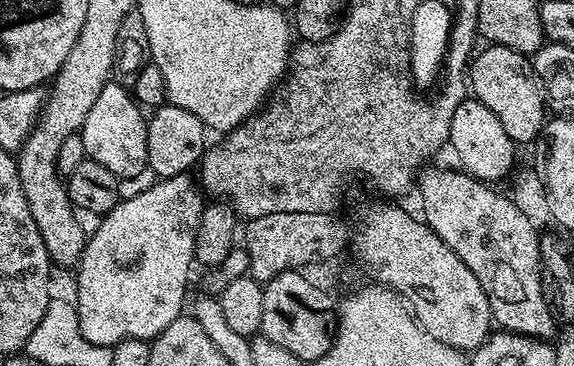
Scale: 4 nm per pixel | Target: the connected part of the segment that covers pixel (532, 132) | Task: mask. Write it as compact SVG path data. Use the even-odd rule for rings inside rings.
M491 44L483 48L485 50L481 54L479 51L470 63L471 93L482 104L486 104L486 108L490 108L494 116L498 116L506 136L510 136L512 142L535 143L546 121L546 99L536 70L525 55L510 48Z

